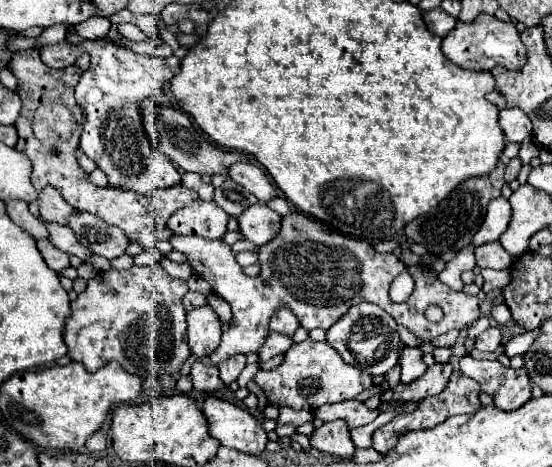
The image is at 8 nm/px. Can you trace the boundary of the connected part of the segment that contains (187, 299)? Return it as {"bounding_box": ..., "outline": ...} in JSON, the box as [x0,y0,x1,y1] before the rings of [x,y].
{"bounding_box":[182,291,206,311],"outline":[[[188,291],[184,297],[182,297],[182,305],[186,311],[192,311],[196,307],[202,307],[206,303],[206,297],[202,293],[194,293],[194,291]]]}

